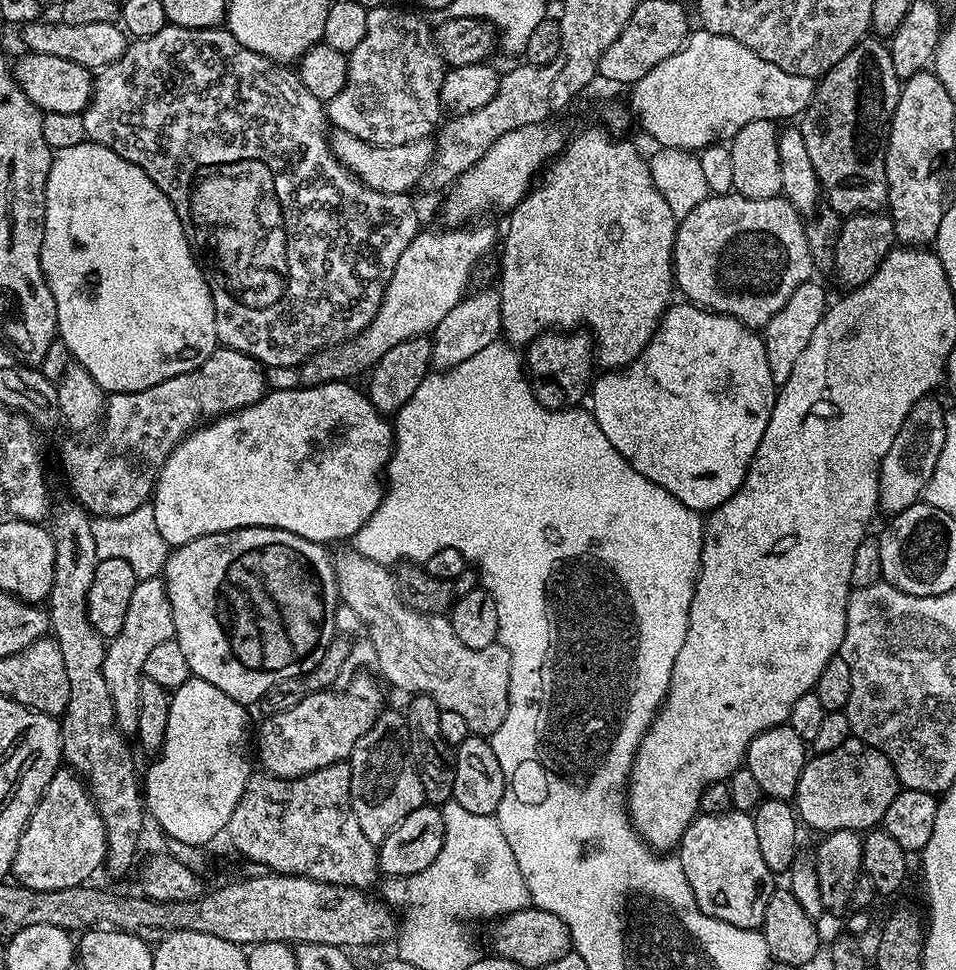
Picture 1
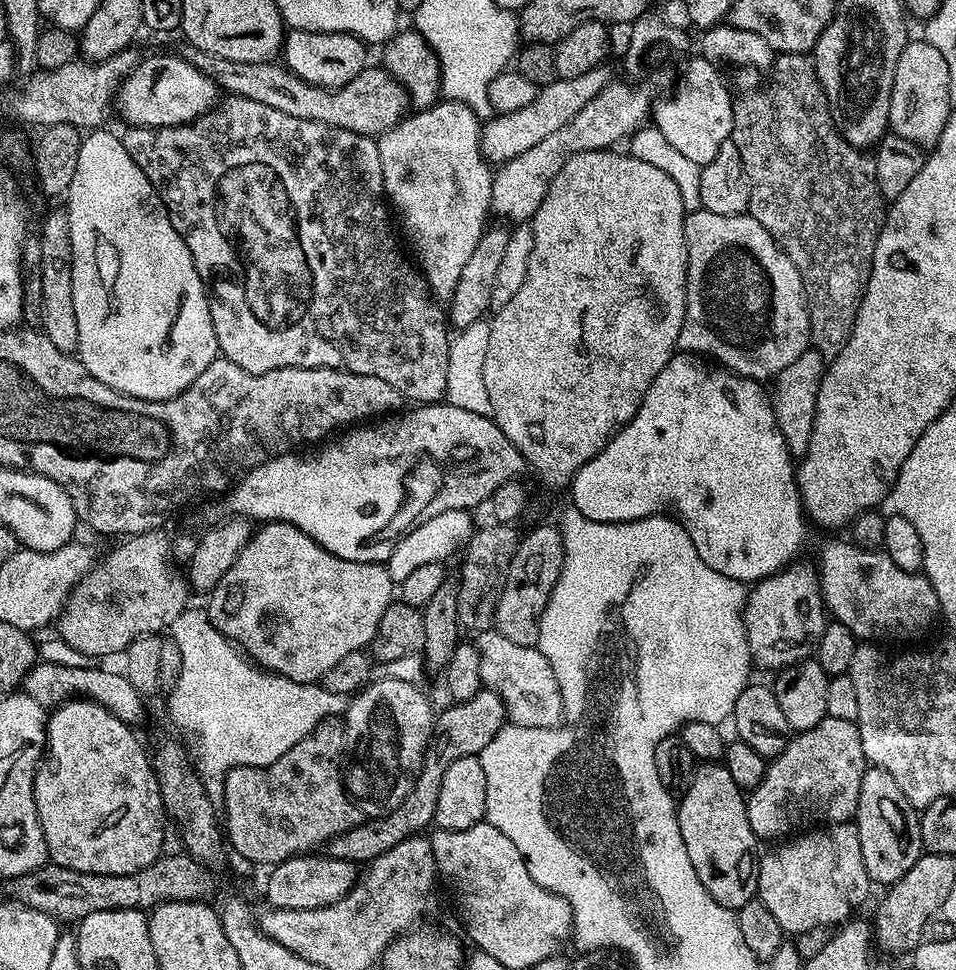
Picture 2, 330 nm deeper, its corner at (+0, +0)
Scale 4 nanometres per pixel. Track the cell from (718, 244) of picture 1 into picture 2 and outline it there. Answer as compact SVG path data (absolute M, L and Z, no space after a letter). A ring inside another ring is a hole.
M703 210L687 213L684 217L684 237L686 238L686 254L688 255L688 297L686 298L686 314L682 322L682 330L678 334L677 349L681 352L695 352L705 358L711 358L715 363L732 369L740 376L748 376L751 380L761 382L771 381L798 354L809 351L812 327L808 317L808 301L804 294L804 279L798 274L794 262L776 245L776 240L753 216L727 216L726 214L710 214Z

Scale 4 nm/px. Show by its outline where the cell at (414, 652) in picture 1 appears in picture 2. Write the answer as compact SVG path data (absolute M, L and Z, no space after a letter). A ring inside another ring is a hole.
M495 630L479 633L475 641L476 648L482 658L482 685L489 692L497 692L504 703L507 719L517 728L556 728L564 719L563 700L558 680L550 662L540 653L536 646L518 646L518 642L510 642L503 634Z

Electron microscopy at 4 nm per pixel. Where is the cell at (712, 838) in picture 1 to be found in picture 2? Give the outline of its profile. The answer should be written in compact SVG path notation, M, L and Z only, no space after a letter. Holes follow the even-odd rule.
M704 762L692 773L692 780L684 789L678 800L676 809L678 826L682 830L682 842L686 842L686 854L690 854L690 862L694 865L694 874L710 890L714 902L722 906L738 910L746 902L750 902L757 895L756 869L758 867L758 838L754 830L750 830L748 817L748 802L745 793L730 778L730 770L726 770L723 763Z

